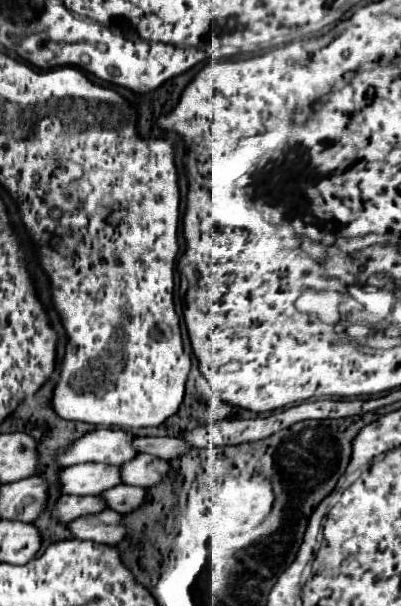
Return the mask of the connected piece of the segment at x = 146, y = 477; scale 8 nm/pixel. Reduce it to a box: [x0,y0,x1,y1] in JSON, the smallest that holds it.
[120,454,170,488]

